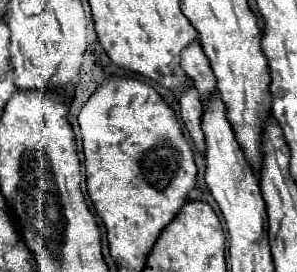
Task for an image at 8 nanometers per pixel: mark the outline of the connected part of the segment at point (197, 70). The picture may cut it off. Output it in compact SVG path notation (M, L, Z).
M199 41L191 43L181 53L181 67L195 81L195 89L201 93L201 101L207 105L211 101L211 95L217 91L217 81Z

